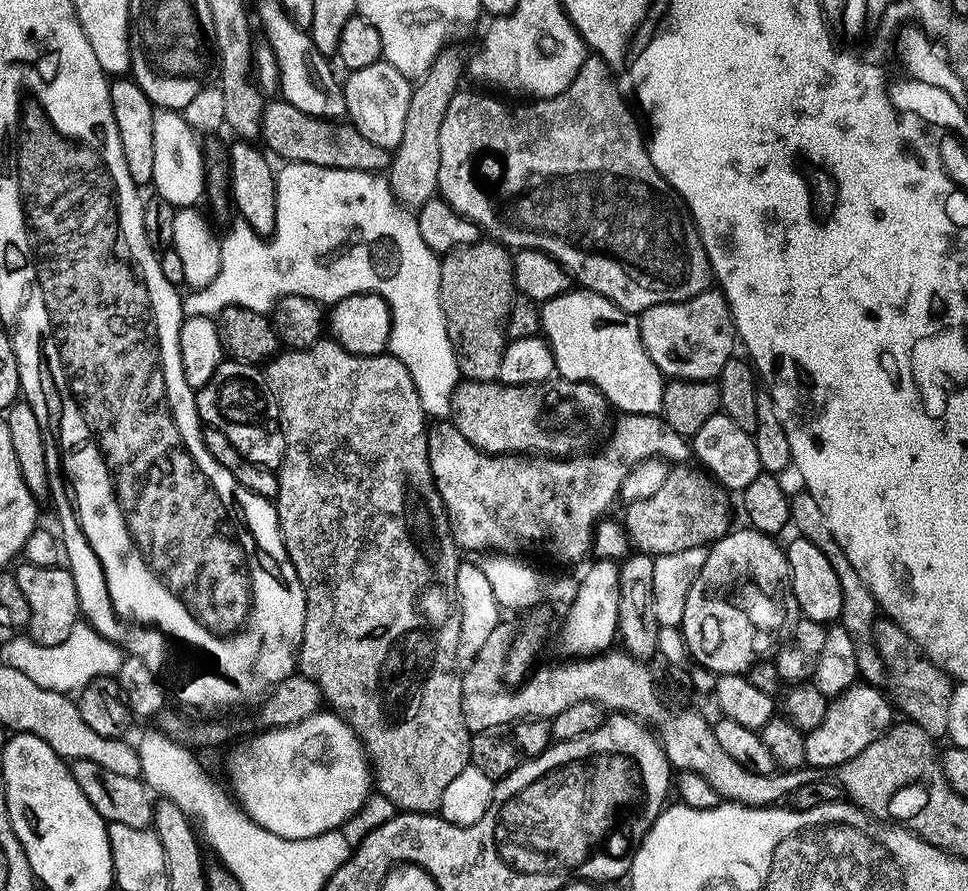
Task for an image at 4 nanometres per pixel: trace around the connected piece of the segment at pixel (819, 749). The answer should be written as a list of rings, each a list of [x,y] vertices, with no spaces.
[[[863,684],[851,688],[846,694],[835,697],[829,703],[826,722],[822,722],[822,726],[818,726],[818,730],[807,733],[807,767],[821,770],[841,768],[846,762],[858,758],[858,754],[862,754],[868,746],[874,746],[878,737],[883,736],[893,727],[892,712],[894,713],[894,708],[889,697],[887,695],[884,697],[878,689]]]

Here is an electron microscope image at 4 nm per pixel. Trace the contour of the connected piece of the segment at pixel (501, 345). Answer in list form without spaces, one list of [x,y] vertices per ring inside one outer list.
[[[500,242],[488,243],[492,244],[472,244],[469,248],[460,248],[457,252],[450,253],[448,257],[445,255],[440,266],[440,269],[442,270],[440,305],[444,311],[444,317],[446,318],[446,326],[448,327],[448,333],[450,334],[450,342],[456,351],[460,374],[465,381],[473,380],[479,384],[494,384],[499,381],[500,375],[502,374],[502,358],[504,357],[504,350],[510,343],[508,338],[508,320],[511,318],[512,306],[518,299],[516,279],[514,278],[514,266],[512,265],[512,261],[514,259],[513,253],[511,251],[508,253],[502,245],[496,244]]]

